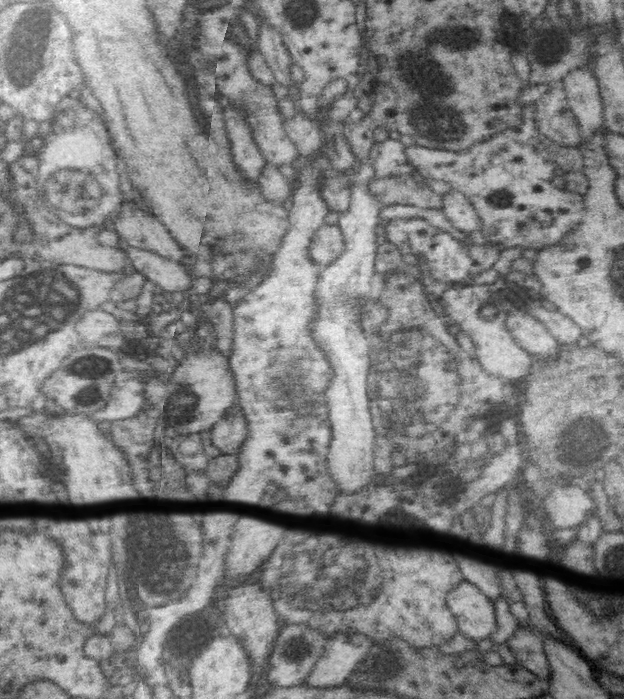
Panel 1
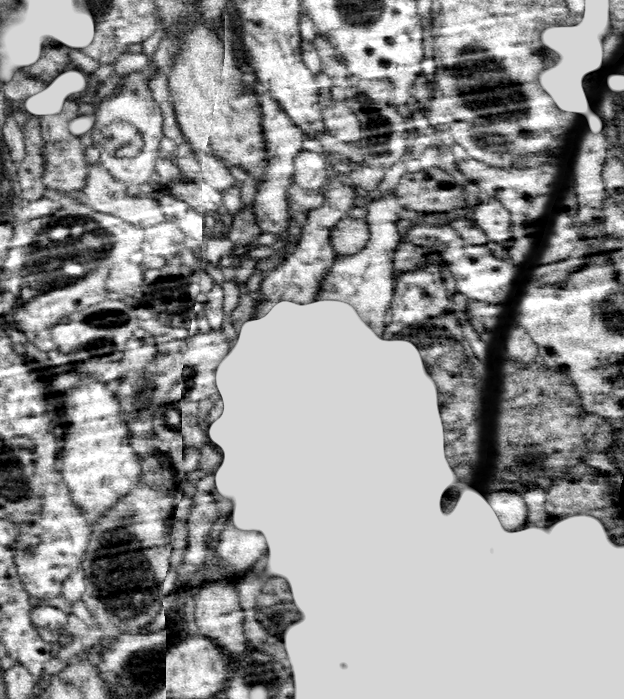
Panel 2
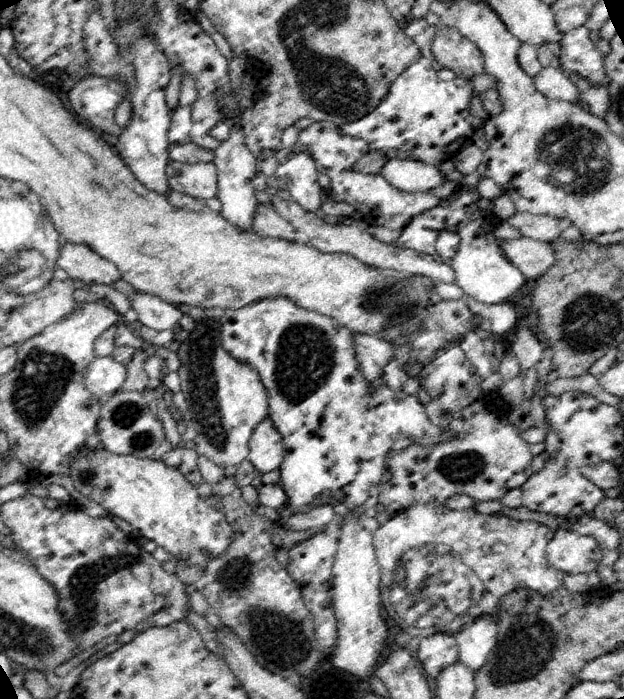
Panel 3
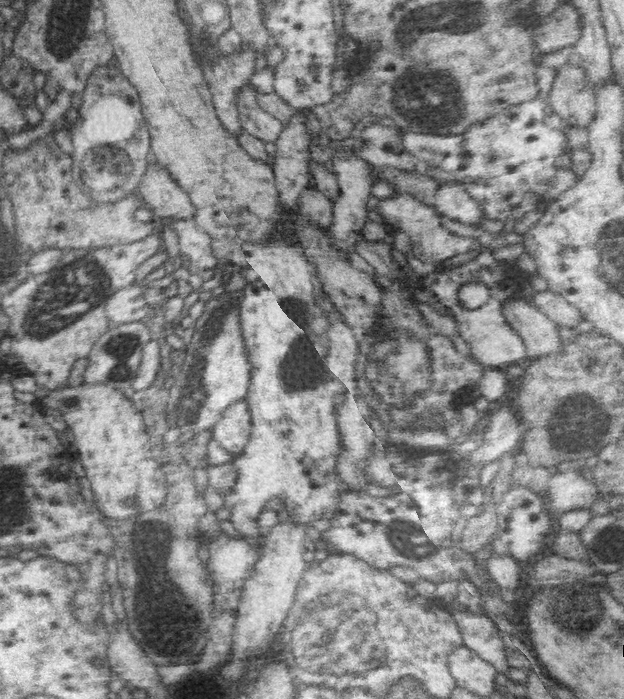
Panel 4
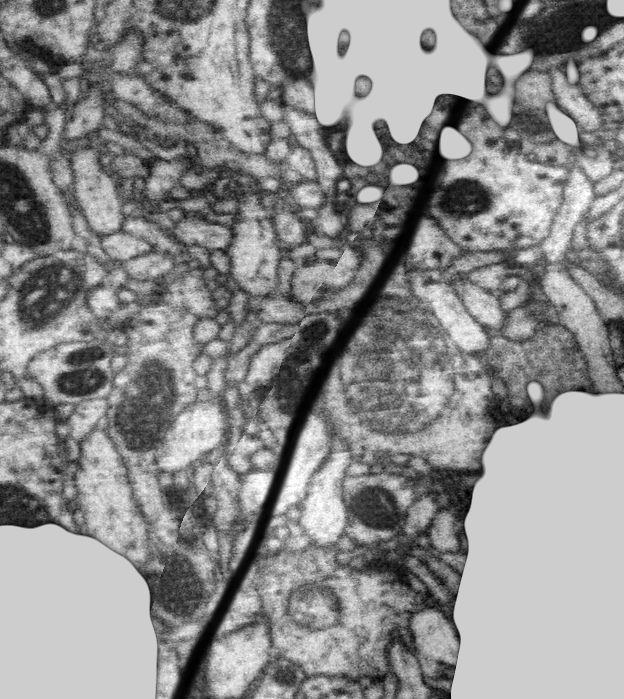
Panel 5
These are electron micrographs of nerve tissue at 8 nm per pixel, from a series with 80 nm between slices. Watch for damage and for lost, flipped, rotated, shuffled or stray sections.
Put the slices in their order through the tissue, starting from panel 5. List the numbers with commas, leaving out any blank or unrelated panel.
5, 2, 1, 4, 3

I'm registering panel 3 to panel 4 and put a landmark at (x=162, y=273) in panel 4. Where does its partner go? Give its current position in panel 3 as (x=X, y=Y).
(x=124, y=341)

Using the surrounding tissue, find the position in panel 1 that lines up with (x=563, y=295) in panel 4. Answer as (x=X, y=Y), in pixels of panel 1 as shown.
(x=575, y=313)

